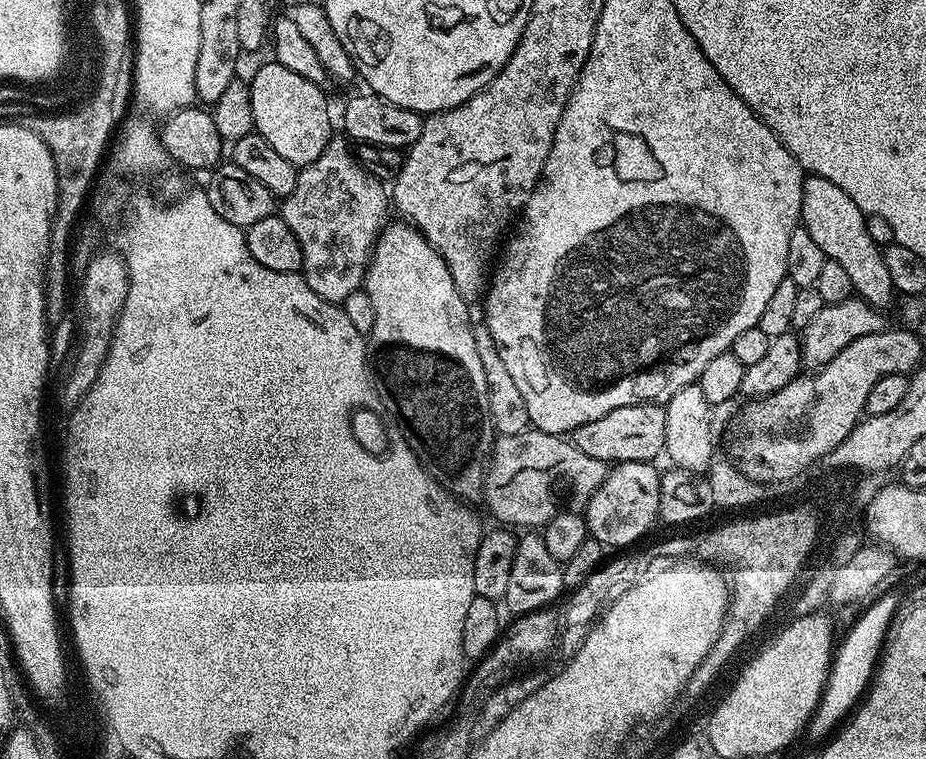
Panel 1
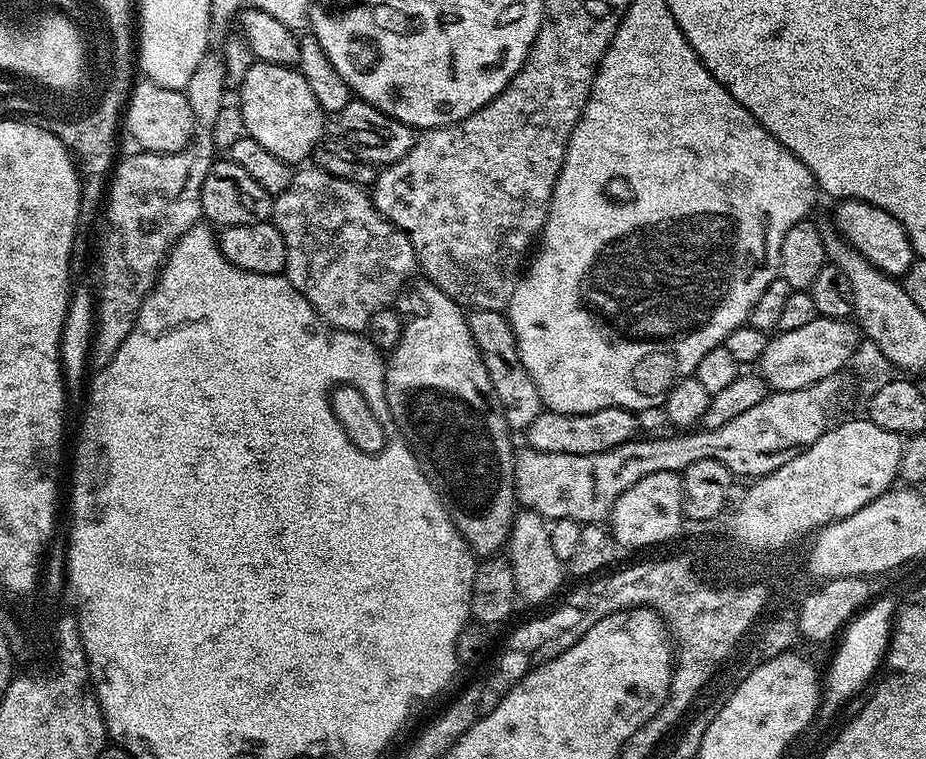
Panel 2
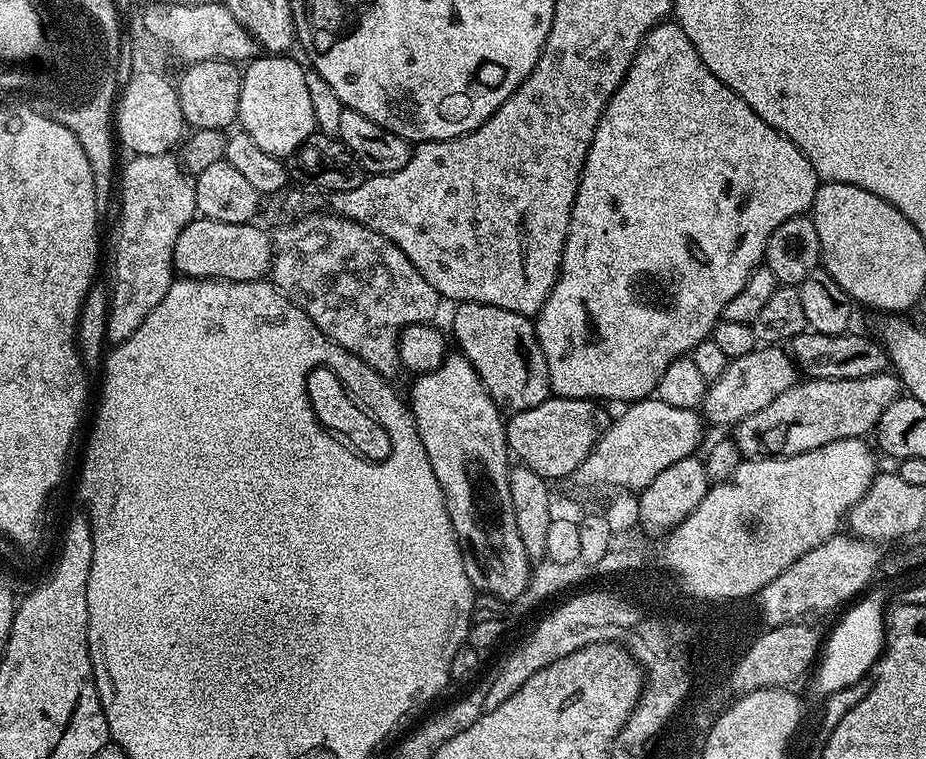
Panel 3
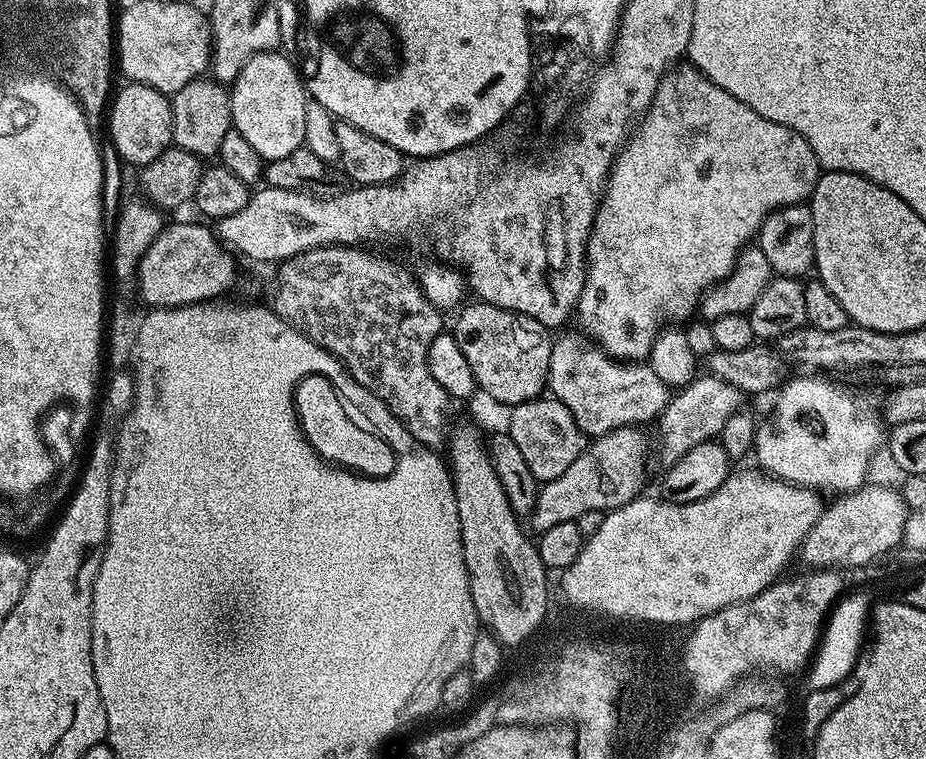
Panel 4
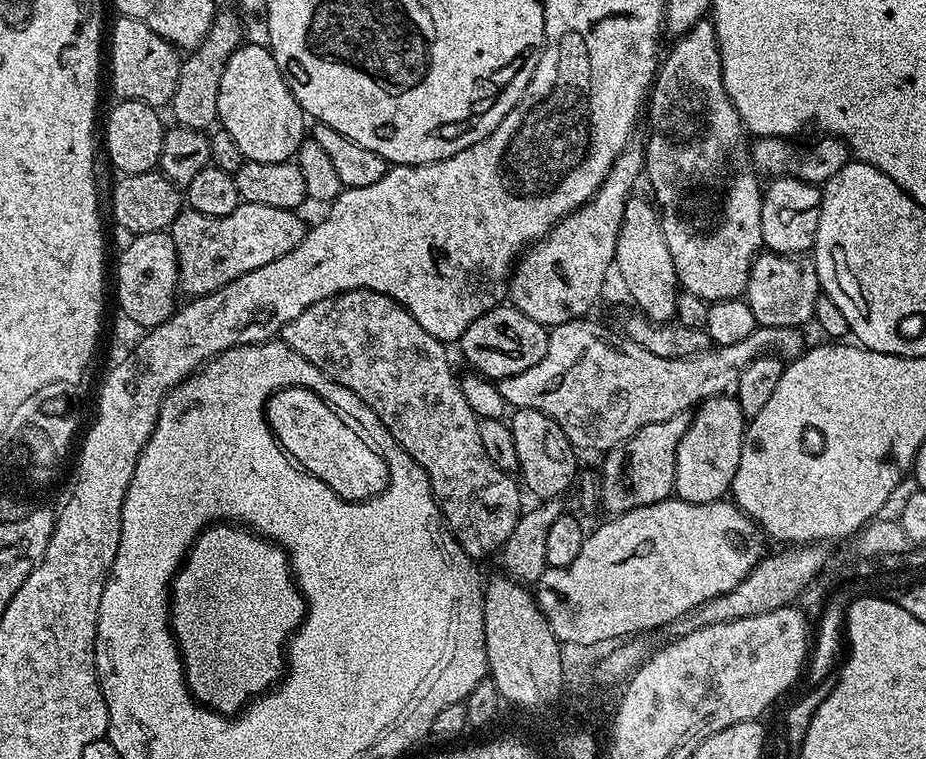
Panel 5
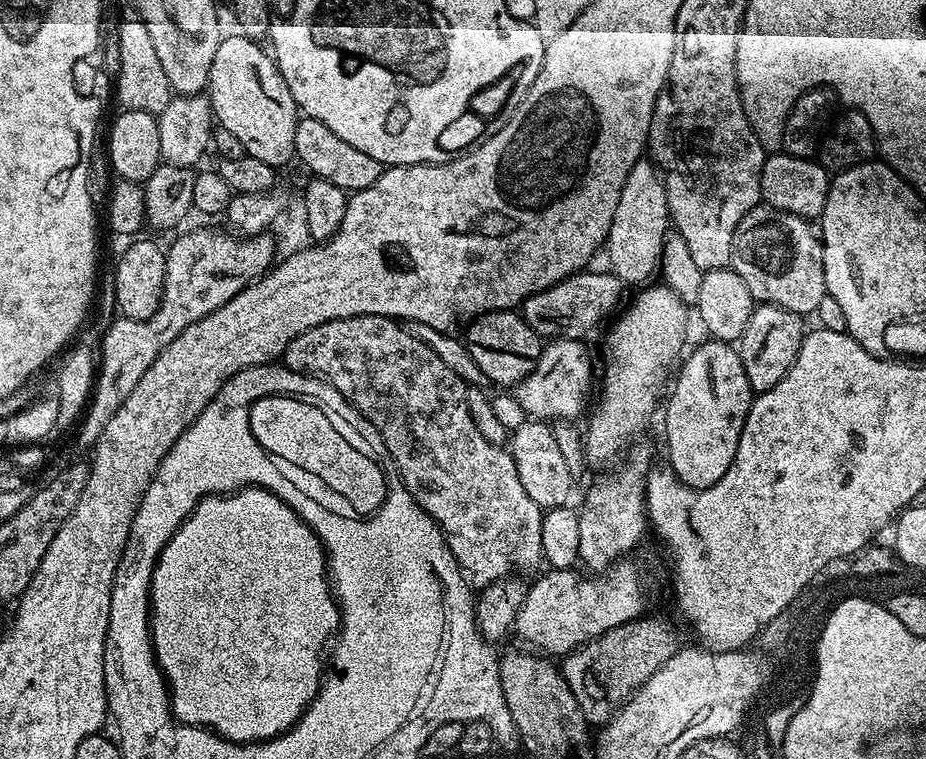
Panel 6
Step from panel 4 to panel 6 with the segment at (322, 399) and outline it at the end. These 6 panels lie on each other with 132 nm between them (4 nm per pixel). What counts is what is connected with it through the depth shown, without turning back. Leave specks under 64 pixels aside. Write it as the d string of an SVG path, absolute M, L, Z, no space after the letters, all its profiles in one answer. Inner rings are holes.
M263 396L261 400L252 403L248 410L248 421L254 438L263 448L272 448L272 452L280 452L280 456L288 456L288 460L296 460L296 464L304 464L304 468L312 468L312 472L324 476L324 480L328 480L332 488L344 492L344 496L348 496L348 500L352 500L352 504L360 508L361 518L371 516L382 506L390 487L389 481L384 481L385 469L376 464L374 458L362 454L362 450L358 450L356 439L346 438L341 434L334 422L330 422L330 418L326 418L326 414L318 410L318 406L307 400L298 400L295 396Z

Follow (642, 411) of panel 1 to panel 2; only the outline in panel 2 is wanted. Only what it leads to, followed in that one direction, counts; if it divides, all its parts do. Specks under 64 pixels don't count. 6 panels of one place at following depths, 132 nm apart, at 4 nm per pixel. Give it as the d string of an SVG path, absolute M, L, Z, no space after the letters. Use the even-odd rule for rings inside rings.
M607 408L590 414L558 414L541 410L526 430L527 447L534 452L550 454L598 454L611 448L621 448L628 440L637 439L636 420L637 413L627 408Z

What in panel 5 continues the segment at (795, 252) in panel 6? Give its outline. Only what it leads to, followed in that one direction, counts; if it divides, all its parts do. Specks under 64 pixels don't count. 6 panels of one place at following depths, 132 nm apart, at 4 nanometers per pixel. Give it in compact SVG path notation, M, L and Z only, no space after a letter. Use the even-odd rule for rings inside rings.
M761 251L750 270L746 299L761 328L800 328L814 314L814 302L822 295L815 259L811 255L783 256Z

